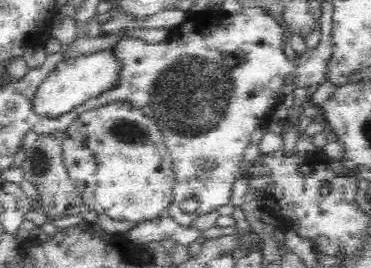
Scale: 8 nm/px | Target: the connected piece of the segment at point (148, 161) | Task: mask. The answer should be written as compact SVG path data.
M112 100L106 105L80 113L66 127L62 139L61 154L68 177L83 202L96 213L104 213L114 219L149 221L170 205L175 173L163 135L158 127L127 101Z

